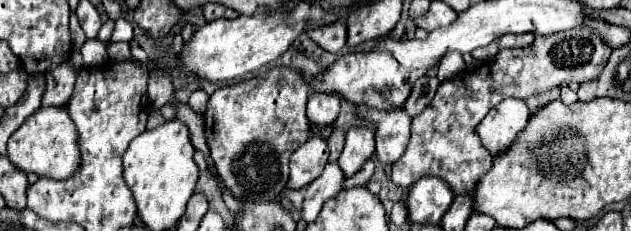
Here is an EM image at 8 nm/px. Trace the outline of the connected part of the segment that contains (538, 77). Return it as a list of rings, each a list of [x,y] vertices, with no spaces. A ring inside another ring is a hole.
[[[580,29],[576,33],[536,37],[528,47],[502,49],[492,61],[482,61],[442,81],[432,103],[412,119],[412,137],[406,153],[392,165],[392,181],[408,189],[422,177],[434,175],[444,179],[456,195],[474,189],[480,177],[492,169],[492,155],[476,137],[476,125],[480,125],[484,115],[508,97],[526,101],[564,83],[578,87],[584,81],[594,81],[606,67],[610,53],[610,47],[596,35]]]

